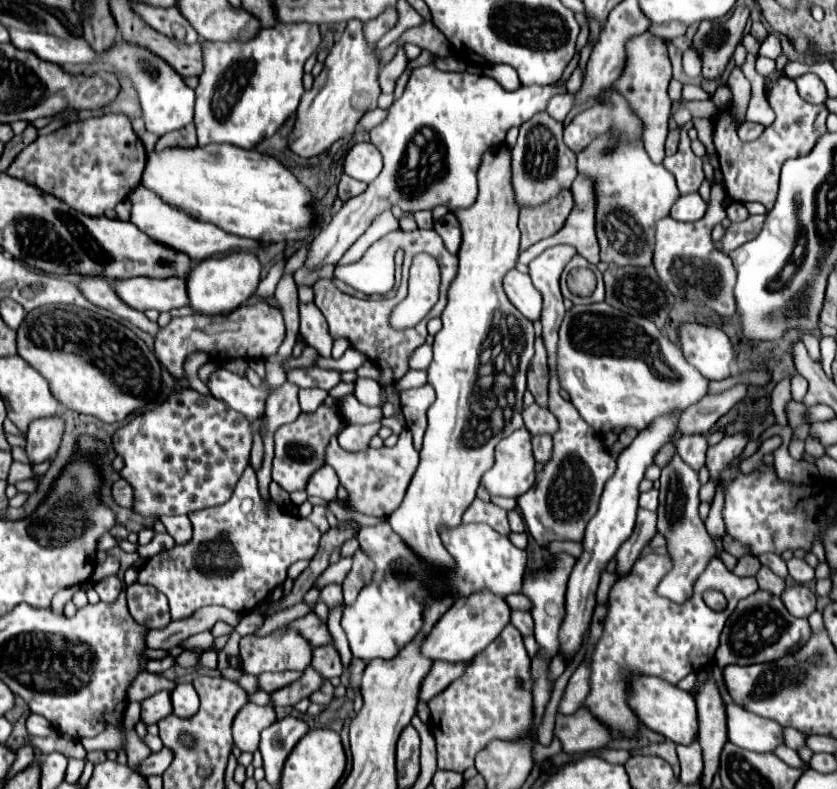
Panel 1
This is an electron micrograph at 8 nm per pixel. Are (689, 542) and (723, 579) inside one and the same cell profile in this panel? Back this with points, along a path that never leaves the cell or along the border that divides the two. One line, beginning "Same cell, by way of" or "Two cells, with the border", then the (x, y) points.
Two cells, with the border (666, 598), (672, 600), (675, 604), (682, 604), (684, 601), (689, 600), (693, 596), (697, 578), (705, 571), (709, 562), (716, 557)

